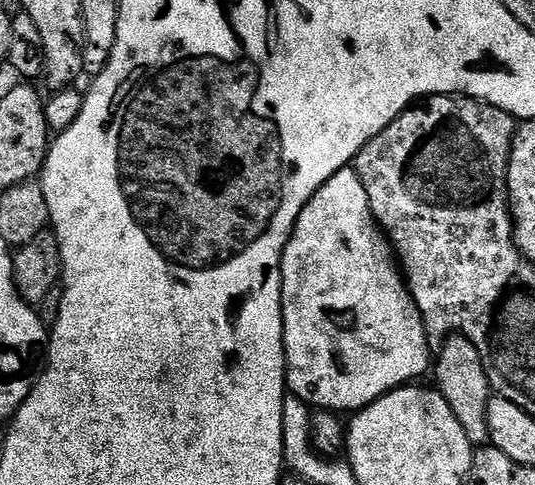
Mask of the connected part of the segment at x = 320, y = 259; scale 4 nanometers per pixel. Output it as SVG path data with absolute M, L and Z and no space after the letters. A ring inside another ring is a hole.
M354 167L342 168L301 210L295 223L293 234L283 248L283 265L281 266L281 298L283 299L283 345L287 355L287 387L290 395L296 396L315 410L326 410L336 414L354 414L361 408L368 408L374 400L380 400L386 392L395 388L410 385L418 376L428 375L433 364L433 350L427 344L427 335L421 314L415 305L415 299L407 288L402 271L397 263L394 248L387 239L382 228L375 223L375 216L369 206L369 194L365 194L365 186L361 186L361 178L355 173Z

